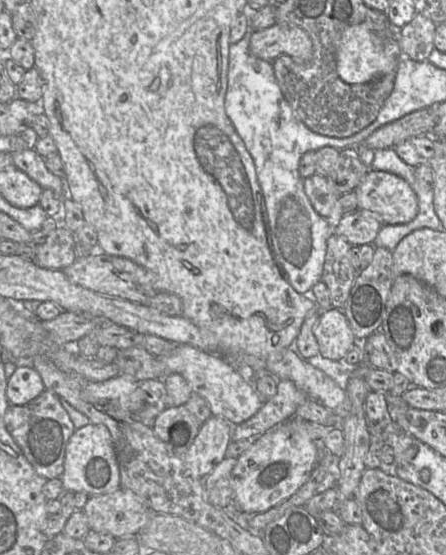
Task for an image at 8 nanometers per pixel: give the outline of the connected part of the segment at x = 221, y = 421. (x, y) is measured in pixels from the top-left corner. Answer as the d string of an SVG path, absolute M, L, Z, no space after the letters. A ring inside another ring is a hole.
M212 415L202 423L194 442L183 455L187 474L204 480L227 457L231 441L229 420Z

